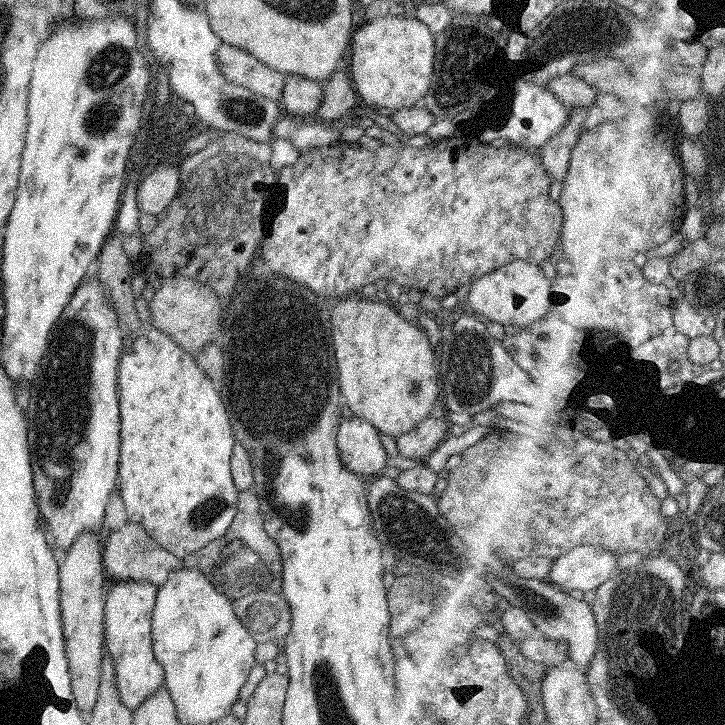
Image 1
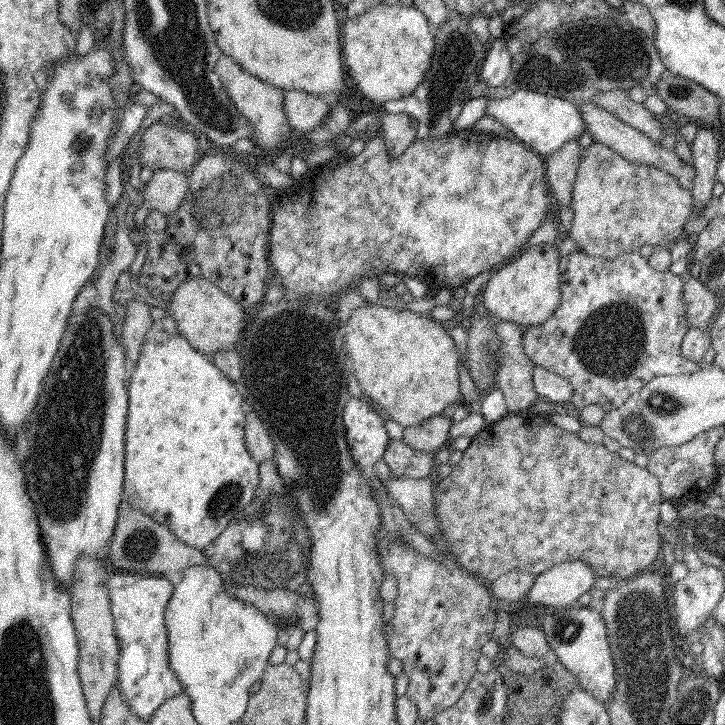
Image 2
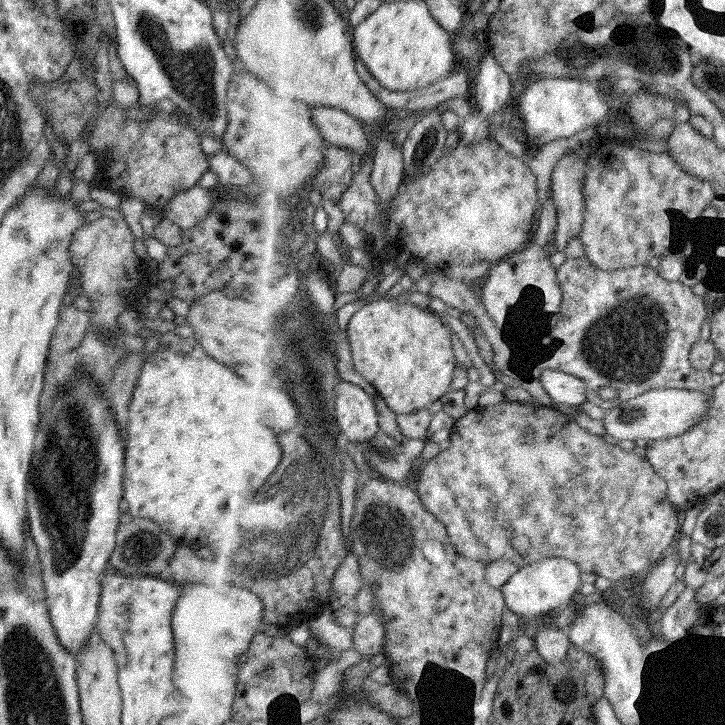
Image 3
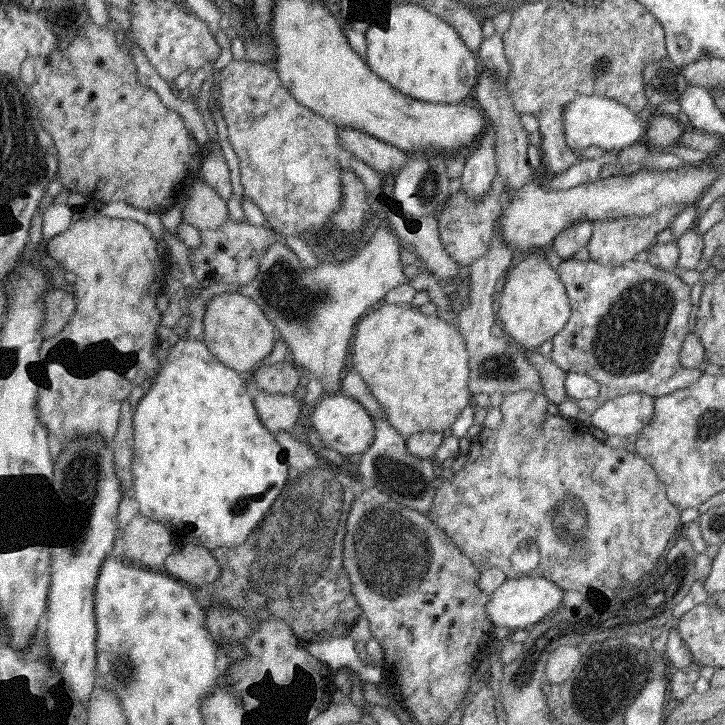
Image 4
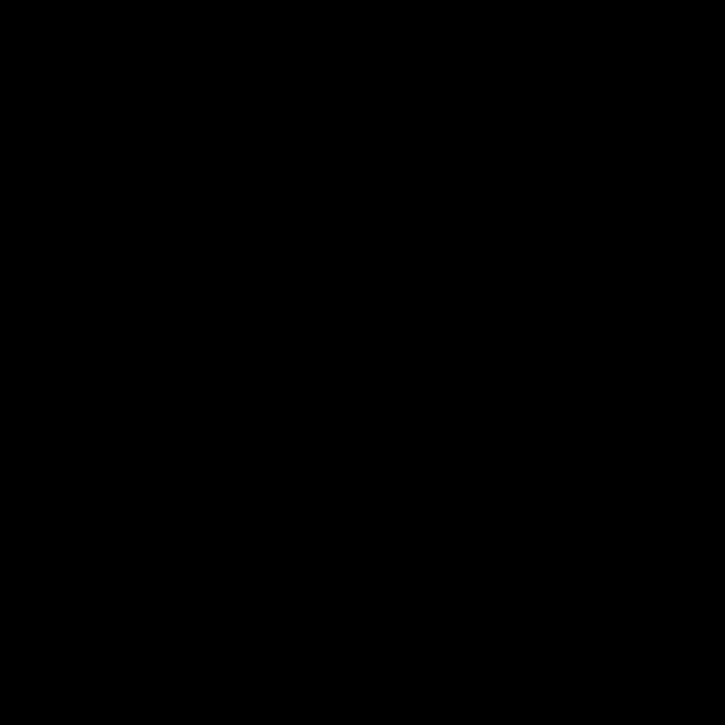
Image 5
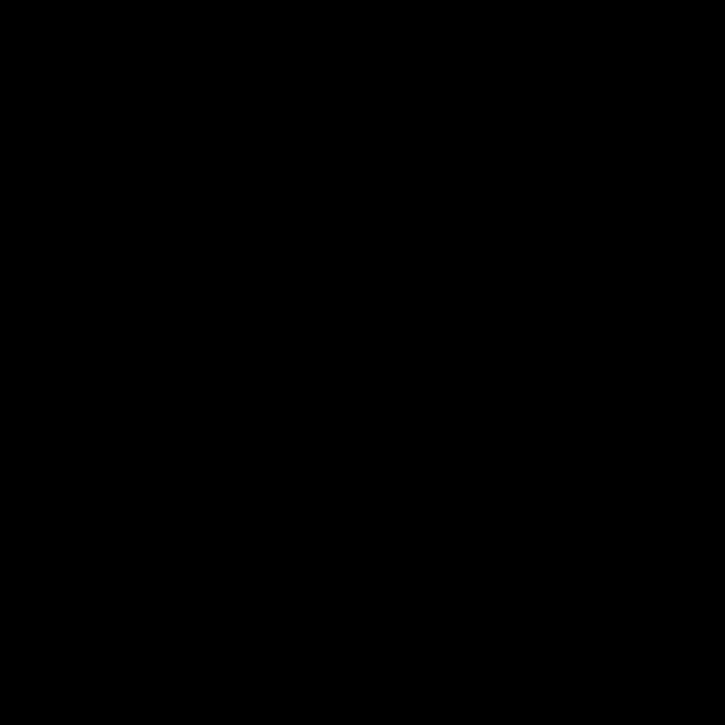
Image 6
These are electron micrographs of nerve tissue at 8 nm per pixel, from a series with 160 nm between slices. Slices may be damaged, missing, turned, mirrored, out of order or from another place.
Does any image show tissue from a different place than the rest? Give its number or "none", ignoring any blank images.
none

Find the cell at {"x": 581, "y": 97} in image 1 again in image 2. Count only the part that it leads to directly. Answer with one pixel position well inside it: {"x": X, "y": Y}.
{"x": 604, "y": 128}

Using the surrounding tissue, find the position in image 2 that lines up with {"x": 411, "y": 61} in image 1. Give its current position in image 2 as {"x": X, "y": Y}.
{"x": 392, "y": 47}

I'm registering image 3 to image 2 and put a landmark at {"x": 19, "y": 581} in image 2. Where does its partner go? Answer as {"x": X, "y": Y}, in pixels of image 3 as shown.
{"x": 16, "y": 586}

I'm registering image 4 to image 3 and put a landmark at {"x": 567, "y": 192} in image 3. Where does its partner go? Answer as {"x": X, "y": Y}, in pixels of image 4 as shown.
{"x": 569, "y": 196}

